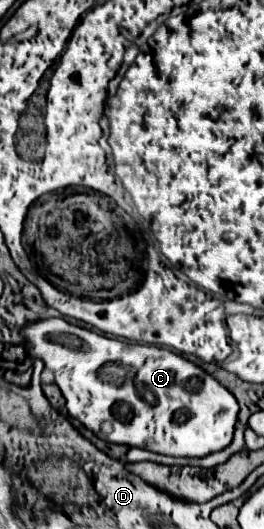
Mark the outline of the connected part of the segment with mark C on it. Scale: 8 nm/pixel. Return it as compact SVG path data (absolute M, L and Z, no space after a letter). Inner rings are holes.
M61 318L27 322L19 334L25 342L27 354L31 358L39 358L45 368L53 372L55 384L67 402L65 406L69 414L85 428L95 432L101 440L137 446L165 456L201 458L225 448L233 438L239 412L233 394L227 392L211 374L171 350L109 338ZM103 424L111 424L111 430L103 430Z

